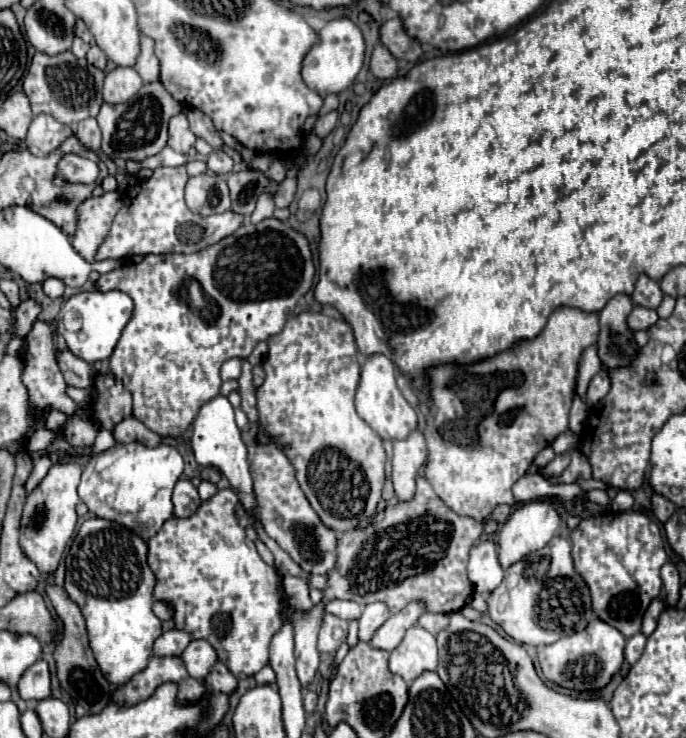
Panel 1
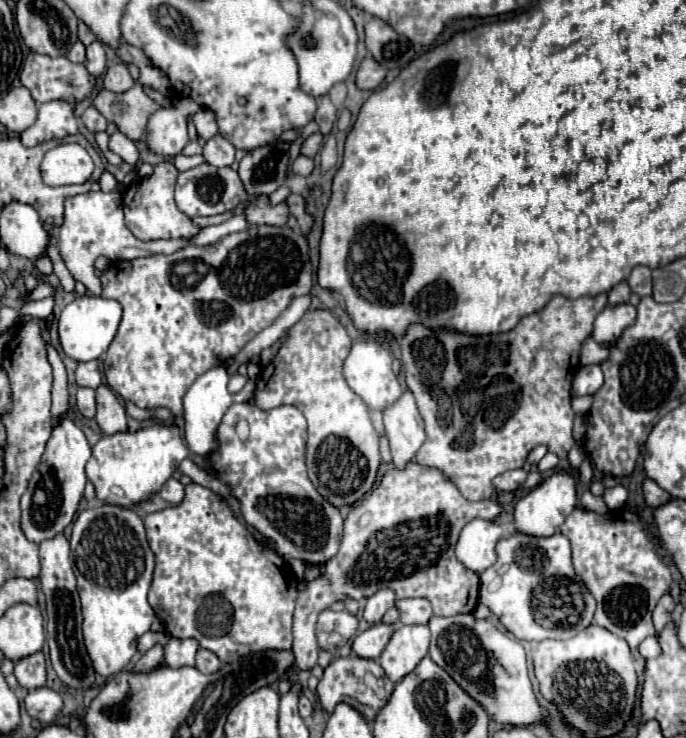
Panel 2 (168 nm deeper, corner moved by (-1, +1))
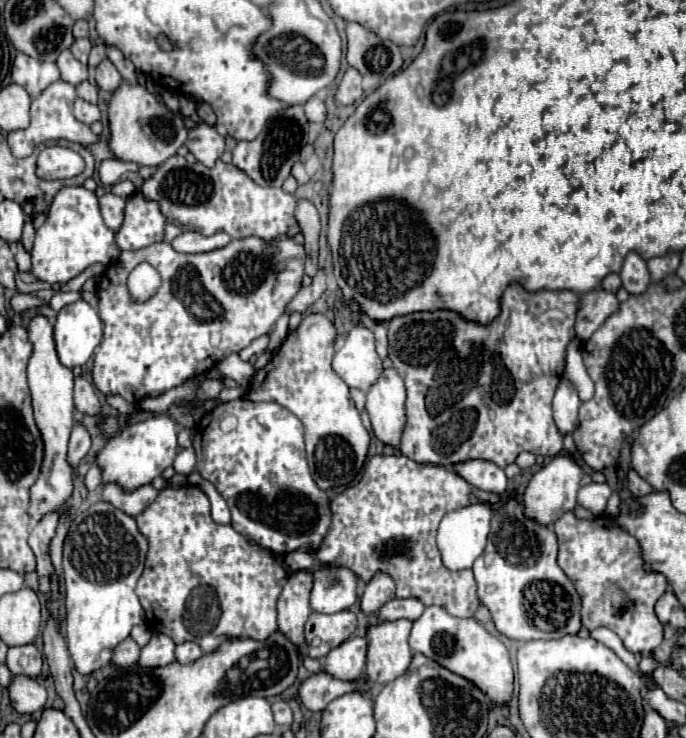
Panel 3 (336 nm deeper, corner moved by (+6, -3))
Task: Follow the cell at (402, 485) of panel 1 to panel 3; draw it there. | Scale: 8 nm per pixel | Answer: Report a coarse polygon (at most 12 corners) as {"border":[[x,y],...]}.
{"border":[[386,367],[366,393],[372,429],[396,447],[406,421],[406,389]]}

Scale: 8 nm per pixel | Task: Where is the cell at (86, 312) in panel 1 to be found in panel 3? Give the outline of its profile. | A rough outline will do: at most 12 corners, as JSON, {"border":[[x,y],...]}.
{"border":[[84,299],[58,311],[54,341],[64,367],[84,365],[102,321]]}

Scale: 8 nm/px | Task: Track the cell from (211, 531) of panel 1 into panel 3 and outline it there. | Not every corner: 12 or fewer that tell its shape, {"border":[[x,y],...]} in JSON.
{"border":[[162,489],[136,595],[152,633],[262,641],[284,563]]}

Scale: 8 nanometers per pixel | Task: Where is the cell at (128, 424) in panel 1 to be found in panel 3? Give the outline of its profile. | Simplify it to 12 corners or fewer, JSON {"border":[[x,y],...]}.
{"border":[[82,375],[74,381],[74,405],[88,415],[100,413],[94,385]]}

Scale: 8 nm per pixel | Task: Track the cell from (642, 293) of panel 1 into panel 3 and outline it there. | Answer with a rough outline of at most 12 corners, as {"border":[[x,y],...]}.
{"border":[[628,253],[620,271],[622,287],[644,293],[650,271],[638,253]]}

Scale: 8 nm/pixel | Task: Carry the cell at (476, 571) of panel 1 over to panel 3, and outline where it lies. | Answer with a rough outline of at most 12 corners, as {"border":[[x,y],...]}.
{"border":[[490,503],[442,517],[436,541],[448,569],[470,569],[484,551]]}

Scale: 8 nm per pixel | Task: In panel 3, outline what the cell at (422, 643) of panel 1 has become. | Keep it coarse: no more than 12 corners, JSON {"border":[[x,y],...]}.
{"border":[[412,621],[366,629],[366,677],[390,683],[404,675]]}

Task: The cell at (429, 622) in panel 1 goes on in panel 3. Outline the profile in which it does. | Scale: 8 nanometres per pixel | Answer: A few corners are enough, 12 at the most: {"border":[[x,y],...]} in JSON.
{"border":[[392,599],[380,619],[416,621],[424,605],[416,599]]}

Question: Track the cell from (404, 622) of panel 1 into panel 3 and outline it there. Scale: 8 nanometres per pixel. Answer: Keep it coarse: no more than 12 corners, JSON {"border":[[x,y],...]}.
{"border":[[350,637],[326,655],[322,671],[342,681],[360,679],[364,637]]}

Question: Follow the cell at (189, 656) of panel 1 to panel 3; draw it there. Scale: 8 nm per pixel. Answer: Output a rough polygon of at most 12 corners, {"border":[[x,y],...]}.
{"border":[[162,633],[140,649],[142,667],[168,665],[174,641]]}

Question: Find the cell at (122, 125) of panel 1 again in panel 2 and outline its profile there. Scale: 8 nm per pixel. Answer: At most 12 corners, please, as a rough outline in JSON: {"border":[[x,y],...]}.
{"border":[[141,85],[97,91],[93,107],[131,141],[163,109]]}

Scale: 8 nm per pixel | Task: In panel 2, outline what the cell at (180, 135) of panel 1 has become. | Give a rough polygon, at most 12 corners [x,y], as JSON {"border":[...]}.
{"border":[[185,109],[151,117],[147,145],[163,157],[189,143]]}

